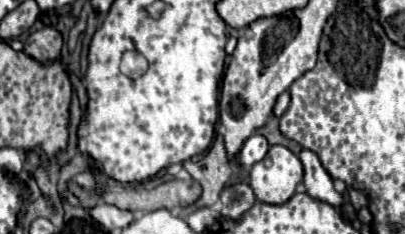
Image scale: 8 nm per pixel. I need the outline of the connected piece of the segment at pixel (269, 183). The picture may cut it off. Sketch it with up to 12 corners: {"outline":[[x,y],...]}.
{"outline":[[271,146],[251,168],[257,200],[283,204],[303,178],[301,160]]}

